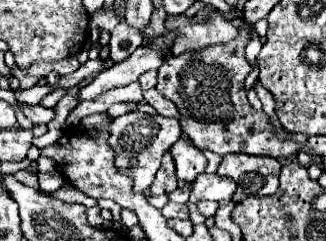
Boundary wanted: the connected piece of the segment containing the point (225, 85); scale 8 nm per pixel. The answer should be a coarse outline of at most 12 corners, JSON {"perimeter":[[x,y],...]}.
{"perimeter":[[252,23],[168,55],[156,89],[200,151],[274,159],[280,139],[246,99]]}

